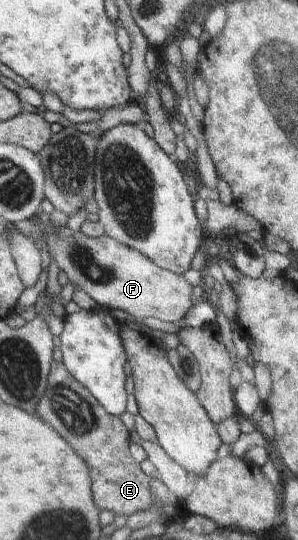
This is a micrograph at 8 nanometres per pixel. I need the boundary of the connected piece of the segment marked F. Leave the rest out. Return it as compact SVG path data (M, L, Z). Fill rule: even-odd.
M49 226L45 236L48 252L59 268L68 276L76 288L89 294L100 308L122 310L132 317L145 319L154 317L167 323L182 320L193 307L192 287L184 276L160 268L143 252L130 248L108 234L90 237L77 231L70 234L65 226L58 229Z

